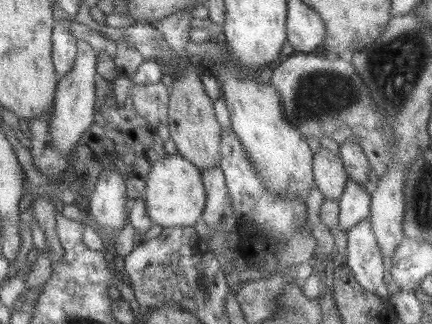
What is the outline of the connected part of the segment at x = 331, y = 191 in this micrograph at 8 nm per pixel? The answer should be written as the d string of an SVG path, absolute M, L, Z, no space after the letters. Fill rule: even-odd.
M320 147L311 159L311 168L313 184L320 189L324 200L338 199L347 181L347 175L339 158L330 150Z

